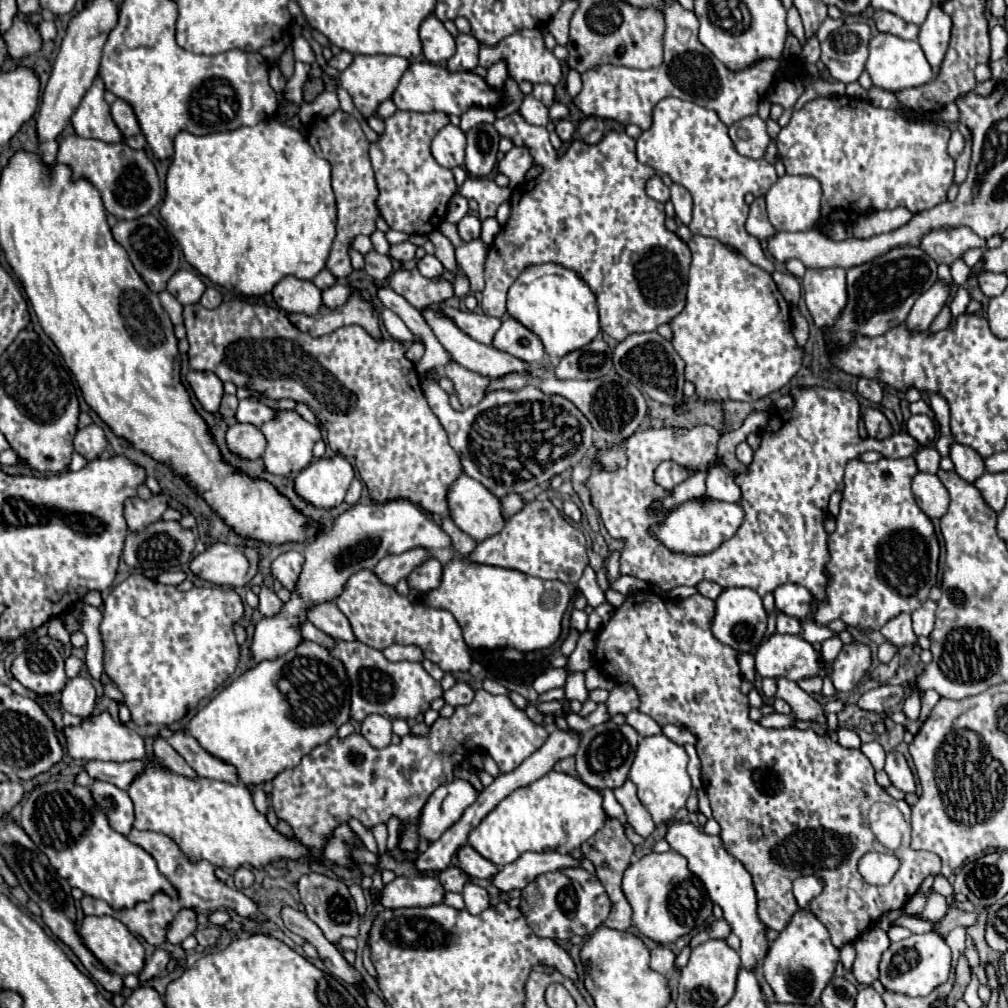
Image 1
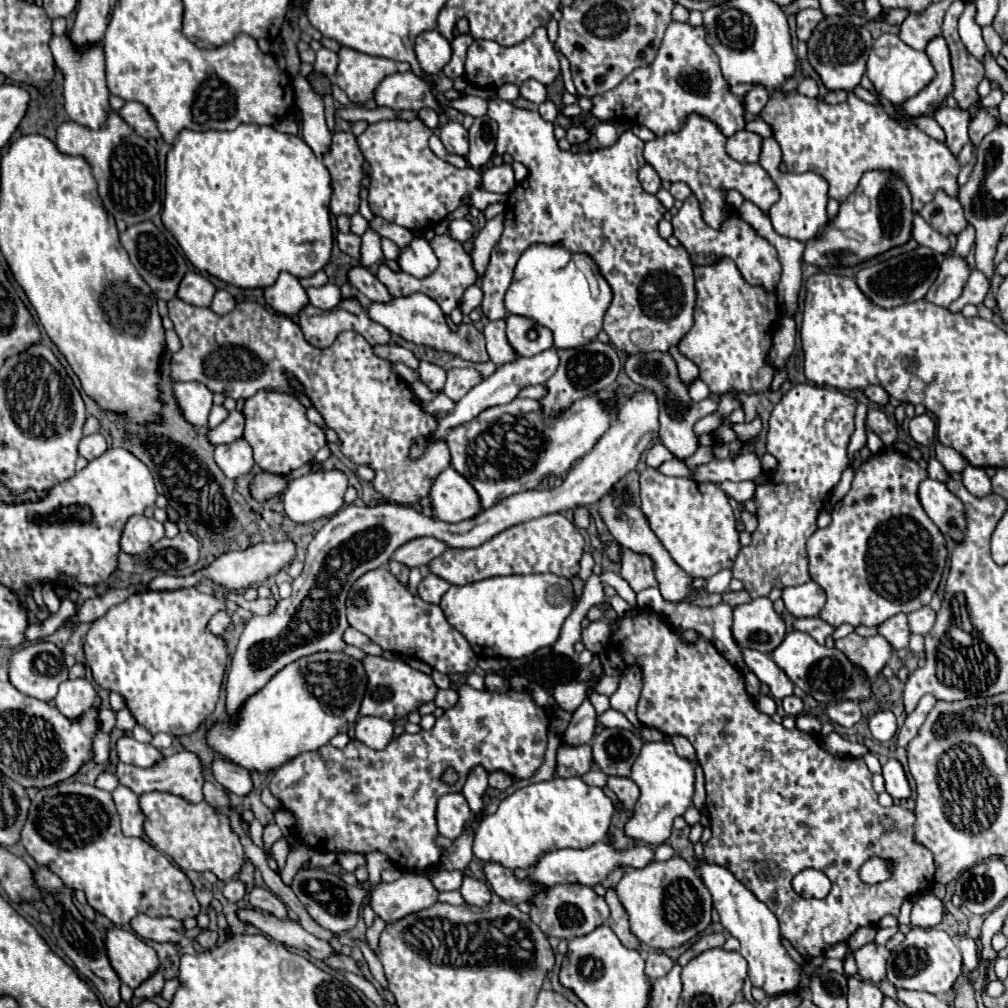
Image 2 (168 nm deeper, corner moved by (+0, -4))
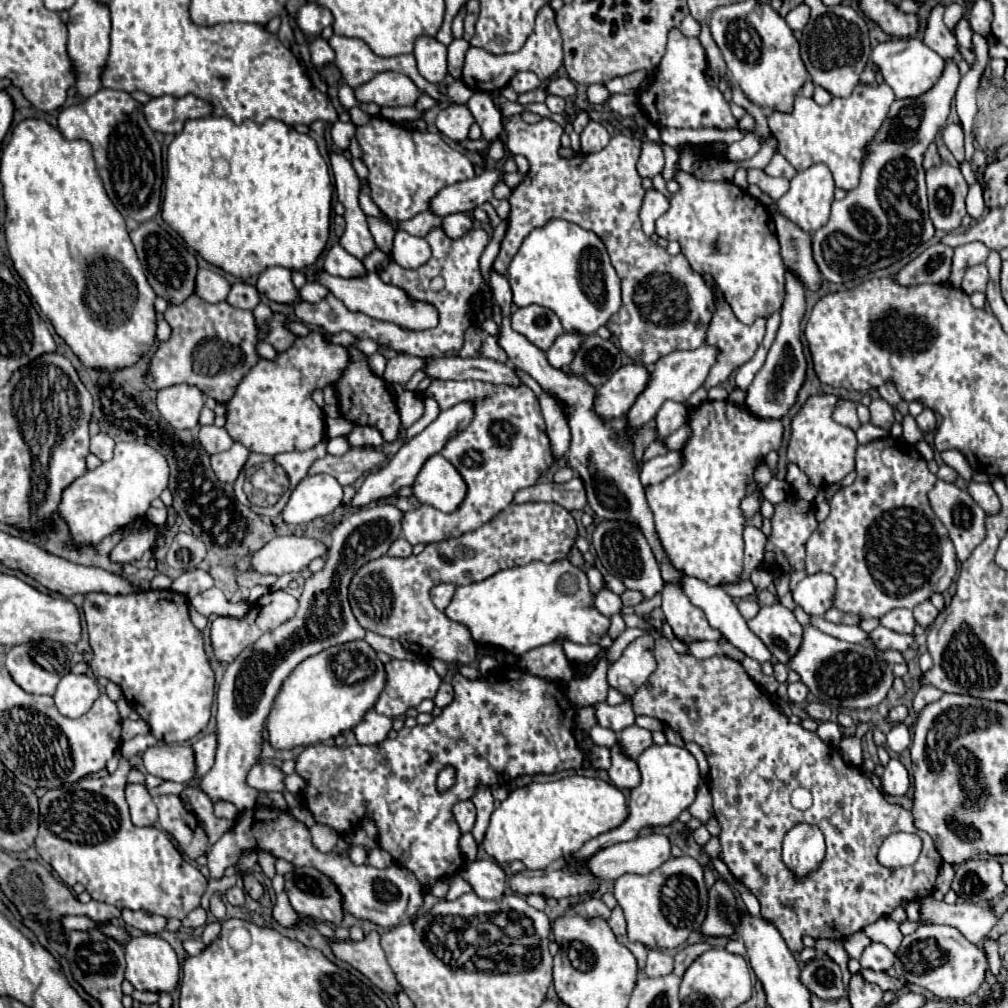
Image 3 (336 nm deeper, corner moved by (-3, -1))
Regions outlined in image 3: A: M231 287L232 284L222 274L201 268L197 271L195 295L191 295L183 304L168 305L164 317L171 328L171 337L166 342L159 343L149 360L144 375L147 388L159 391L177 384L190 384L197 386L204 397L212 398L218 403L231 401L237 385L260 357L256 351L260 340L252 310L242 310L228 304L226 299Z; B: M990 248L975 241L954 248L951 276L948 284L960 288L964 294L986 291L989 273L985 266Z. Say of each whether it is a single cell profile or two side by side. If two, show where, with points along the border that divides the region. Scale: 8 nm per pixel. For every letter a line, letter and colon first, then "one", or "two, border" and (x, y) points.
A: two, border (195, 295), (211, 303), (225, 301)
B: two, border (983, 263), (973, 264), (964, 272), (960, 287)

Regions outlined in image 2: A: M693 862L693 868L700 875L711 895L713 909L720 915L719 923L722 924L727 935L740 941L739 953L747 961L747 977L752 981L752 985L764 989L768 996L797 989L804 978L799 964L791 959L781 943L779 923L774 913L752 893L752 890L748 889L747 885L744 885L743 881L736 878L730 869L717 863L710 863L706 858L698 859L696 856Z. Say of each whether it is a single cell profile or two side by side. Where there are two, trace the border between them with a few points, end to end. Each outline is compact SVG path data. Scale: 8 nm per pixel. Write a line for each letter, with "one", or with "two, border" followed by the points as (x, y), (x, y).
A: one

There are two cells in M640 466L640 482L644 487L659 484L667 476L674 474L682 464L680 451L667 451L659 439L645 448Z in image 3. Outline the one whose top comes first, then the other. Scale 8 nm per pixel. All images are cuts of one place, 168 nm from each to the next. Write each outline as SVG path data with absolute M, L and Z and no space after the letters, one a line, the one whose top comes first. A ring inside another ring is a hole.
M659 439L652 442L645 448L643 454L642 463L648 462L648 460L652 460L655 456L660 456L662 454L667 454L667 448L664 444L661 444Z
M667 451L667 454L655 456L640 466L640 482L644 487L659 484L667 476L674 474L682 464L680 451Z

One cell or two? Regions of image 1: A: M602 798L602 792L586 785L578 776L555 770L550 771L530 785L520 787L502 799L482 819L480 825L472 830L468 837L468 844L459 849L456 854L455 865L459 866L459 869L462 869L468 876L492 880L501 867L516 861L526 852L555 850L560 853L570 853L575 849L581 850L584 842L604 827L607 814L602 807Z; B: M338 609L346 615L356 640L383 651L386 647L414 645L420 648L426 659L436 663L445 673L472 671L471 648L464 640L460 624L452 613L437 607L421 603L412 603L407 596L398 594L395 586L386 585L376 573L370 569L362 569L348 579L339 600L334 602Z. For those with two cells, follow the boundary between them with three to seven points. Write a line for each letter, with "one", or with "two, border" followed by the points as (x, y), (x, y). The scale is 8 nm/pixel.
A: two, border (468, 844), (484, 856), (499, 868)
B: one

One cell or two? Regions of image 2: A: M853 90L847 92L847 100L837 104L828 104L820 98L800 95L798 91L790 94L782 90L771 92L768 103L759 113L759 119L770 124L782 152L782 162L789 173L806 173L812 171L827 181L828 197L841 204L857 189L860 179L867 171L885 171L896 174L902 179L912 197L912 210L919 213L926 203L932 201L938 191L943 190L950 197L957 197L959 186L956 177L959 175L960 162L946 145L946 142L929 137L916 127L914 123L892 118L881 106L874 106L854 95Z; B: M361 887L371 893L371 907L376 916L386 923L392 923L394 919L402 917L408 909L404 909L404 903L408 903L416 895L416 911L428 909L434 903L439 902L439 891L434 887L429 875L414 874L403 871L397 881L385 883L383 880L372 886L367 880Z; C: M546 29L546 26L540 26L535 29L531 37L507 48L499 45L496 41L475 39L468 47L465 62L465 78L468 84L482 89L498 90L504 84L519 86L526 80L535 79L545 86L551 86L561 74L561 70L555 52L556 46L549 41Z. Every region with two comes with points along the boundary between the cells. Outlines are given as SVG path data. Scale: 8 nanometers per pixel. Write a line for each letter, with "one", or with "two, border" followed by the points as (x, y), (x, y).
A: one
B: one
C: one

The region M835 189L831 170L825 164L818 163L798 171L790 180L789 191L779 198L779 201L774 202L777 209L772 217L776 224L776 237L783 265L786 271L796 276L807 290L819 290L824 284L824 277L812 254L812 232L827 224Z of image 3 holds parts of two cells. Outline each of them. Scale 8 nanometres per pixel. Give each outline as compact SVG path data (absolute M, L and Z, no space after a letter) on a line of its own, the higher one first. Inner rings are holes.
M818 163L803 171L798 171L794 178L790 180L789 191L774 203L783 217L795 222L795 225L799 225L800 229L805 230L805 232L812 233L827 224L834 202L833 192L835 189L831 170L825 164Z
M779 209L772 217L786 271L796 276L807 290L819 290L824 284L824 277L812 254L812 233L805 232L795 222L783 217Z

